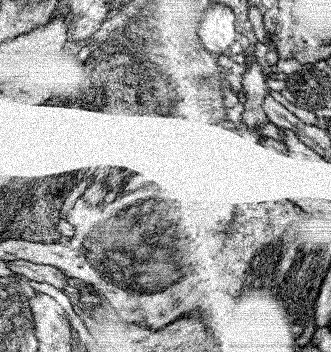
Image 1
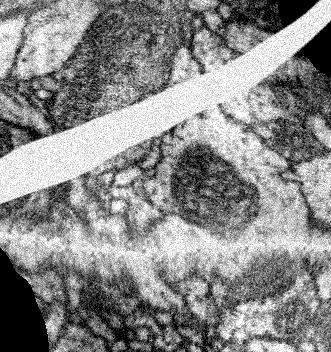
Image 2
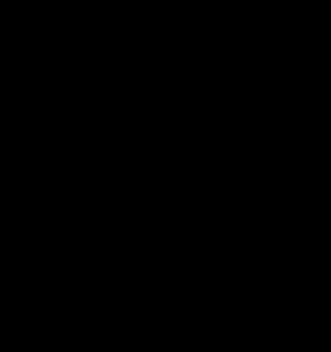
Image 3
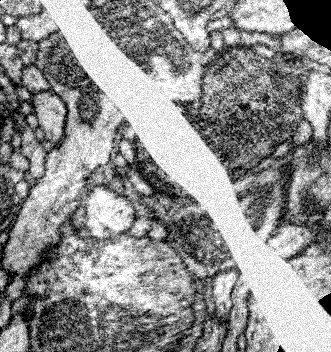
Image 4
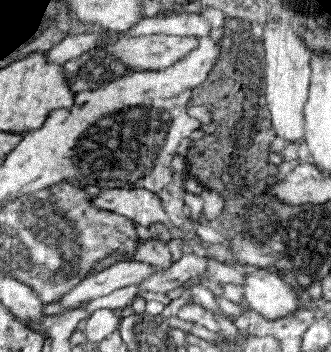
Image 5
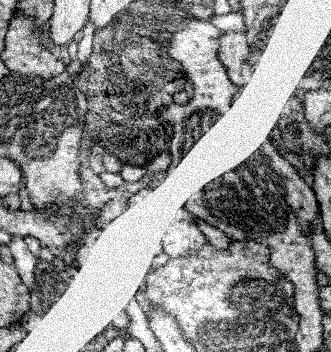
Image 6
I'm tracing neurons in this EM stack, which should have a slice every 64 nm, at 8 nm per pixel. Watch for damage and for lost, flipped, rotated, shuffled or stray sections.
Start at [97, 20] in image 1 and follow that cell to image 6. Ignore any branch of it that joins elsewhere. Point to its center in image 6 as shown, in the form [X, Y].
[24, 43]

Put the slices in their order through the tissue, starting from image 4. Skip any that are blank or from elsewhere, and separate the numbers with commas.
4, 6, 1, 5, 2

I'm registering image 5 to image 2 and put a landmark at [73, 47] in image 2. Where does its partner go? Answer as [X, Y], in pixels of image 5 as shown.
[272, 96]

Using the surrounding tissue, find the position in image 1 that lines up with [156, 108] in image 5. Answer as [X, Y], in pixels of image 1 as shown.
[87, 250]

